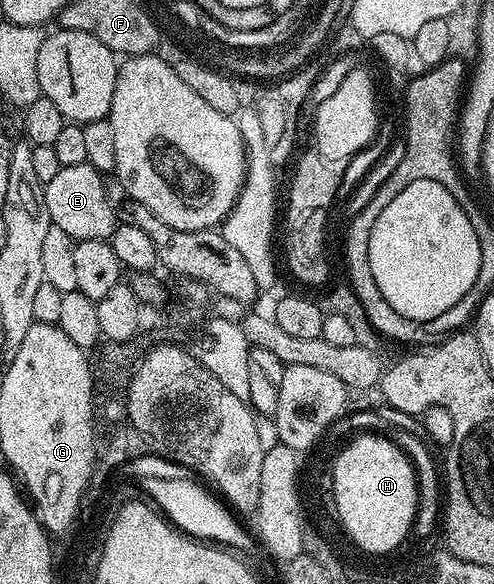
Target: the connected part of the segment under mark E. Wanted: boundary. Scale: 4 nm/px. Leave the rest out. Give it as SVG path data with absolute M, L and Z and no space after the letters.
M92 165L77 167L60 167L54 179L49 179L43 185L45 207L51 216L51 223L67 231L72 239L88 241L97 239L105 241L115 233L117 224L117 209L107 198L107 189L103 186L104 174L99 173Z

